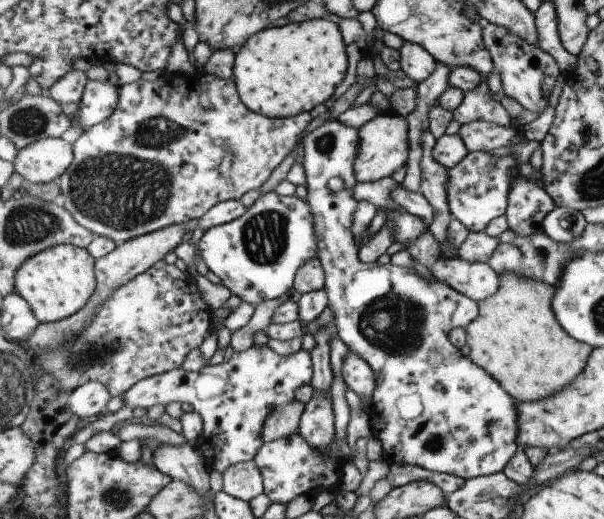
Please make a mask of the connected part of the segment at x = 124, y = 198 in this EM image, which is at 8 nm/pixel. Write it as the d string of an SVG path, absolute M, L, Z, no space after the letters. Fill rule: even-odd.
M166 73L163 77L156 79L153 82L150 80L136 81L132 84L122 85L119 88L118 108L104 122L86 129L73 144L75 152L75 160L68 172L59 179L58 183L61 188L61 202L65 208L75 217L78 224L88 228L90 232L97 236L105 237L112 240L117 246L128 243L130 240L137 237L173 226L174 224L184 224L190 220L203 219L212 208L218 204L228 202L228 200L240 200L248 190L260 188L262 184L270 180L272 172L284 162L284 158L290 154L298 145L298 141L303 142L305 137L300 140L304 128L310 124L312 116L308 113L300 114L296 118L270 118L260 115L248 109L246 104L243 104L238 94L236 84L233 78L224 80L224 78L216 78L210 73L205 75L191 74L178 76ZM186 164L194 164L196 171L192 176L184 176L182 174L182 166Z

